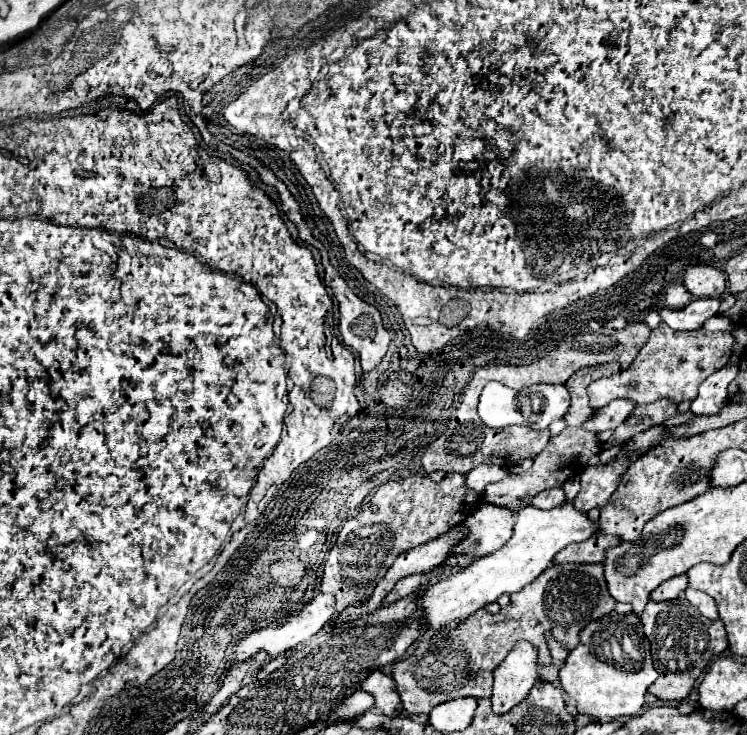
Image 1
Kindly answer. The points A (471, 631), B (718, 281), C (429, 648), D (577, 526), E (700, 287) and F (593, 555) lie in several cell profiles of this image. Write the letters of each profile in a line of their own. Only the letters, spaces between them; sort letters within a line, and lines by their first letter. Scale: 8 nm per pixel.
A C
B E
D
F

